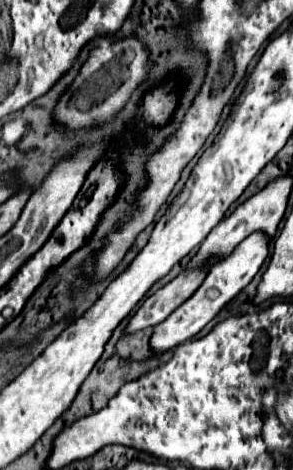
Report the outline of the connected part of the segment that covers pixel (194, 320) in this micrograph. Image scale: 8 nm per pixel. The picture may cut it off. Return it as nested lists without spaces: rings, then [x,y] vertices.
[[[255,232],[255,236],[249,236],[247,240],[243,240],[243,244],[239,244],[235,254],[231,254],[223,264],[217,264],[215,268],[211,268],[211,272],[205,276],[203,284],[195,290],[195,294],[189,300],[185,300],[175,312],[171,312],[161,324],[157,324],[153,328],[153,336],[149,340],[151,352],[161,354],[161,352],[173,350],[175,346],[179,346],[179,344],[191,340],[195,334],[199,334],[219,314],[219,310],[253,280],[253,276],[259,272],[263,260],[269,254],[267,244],[269,244],[269,240]]]

